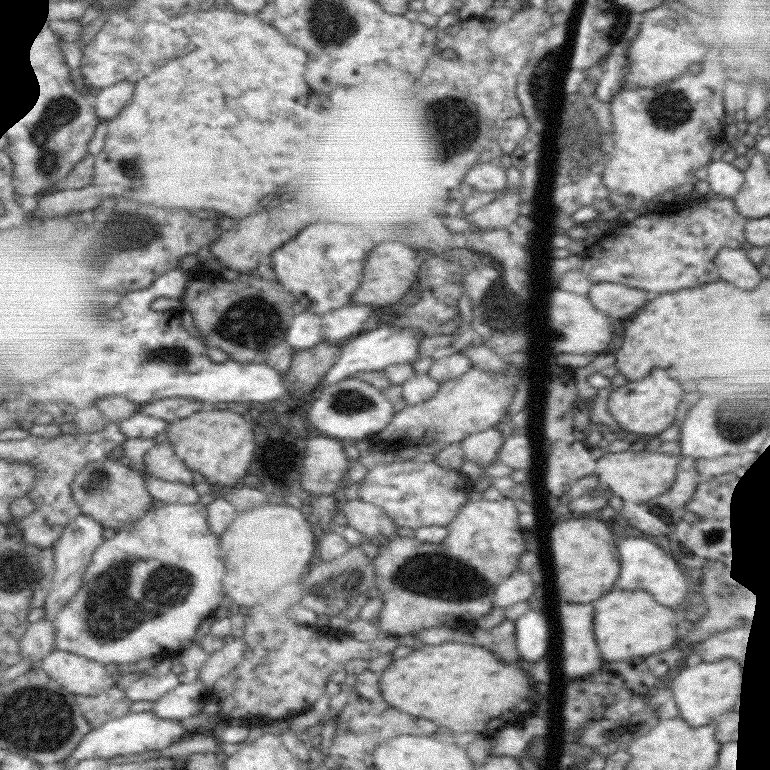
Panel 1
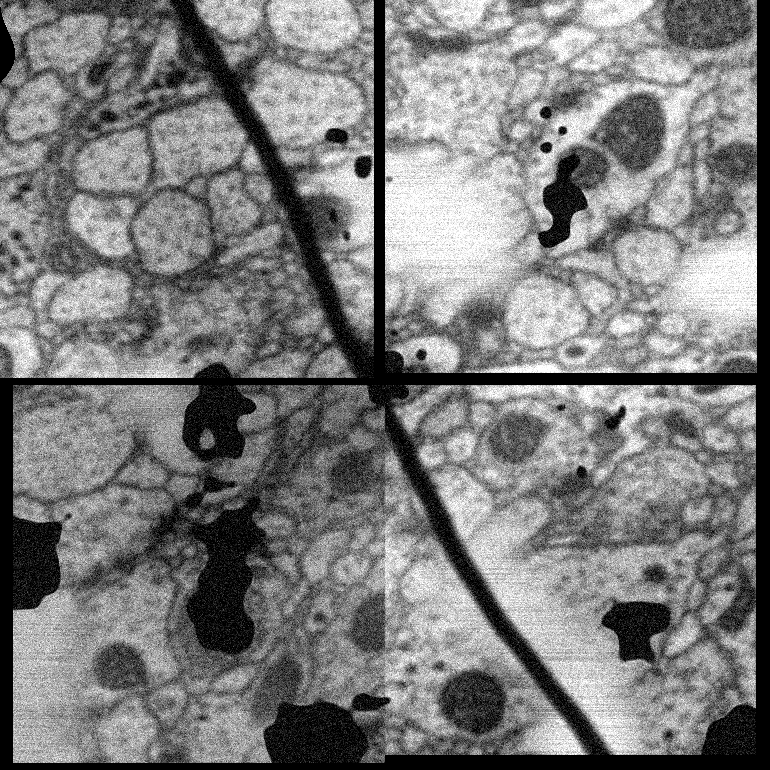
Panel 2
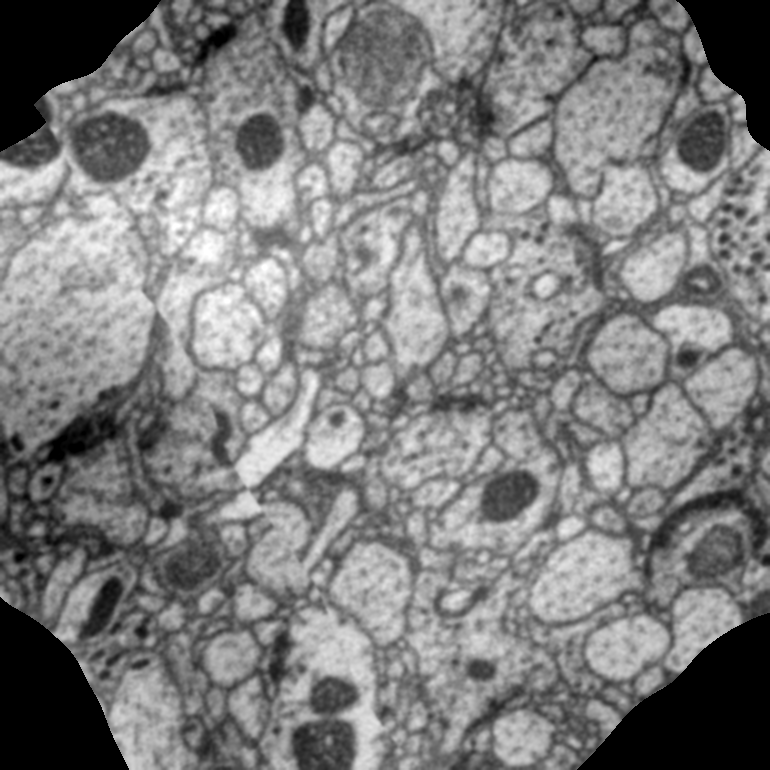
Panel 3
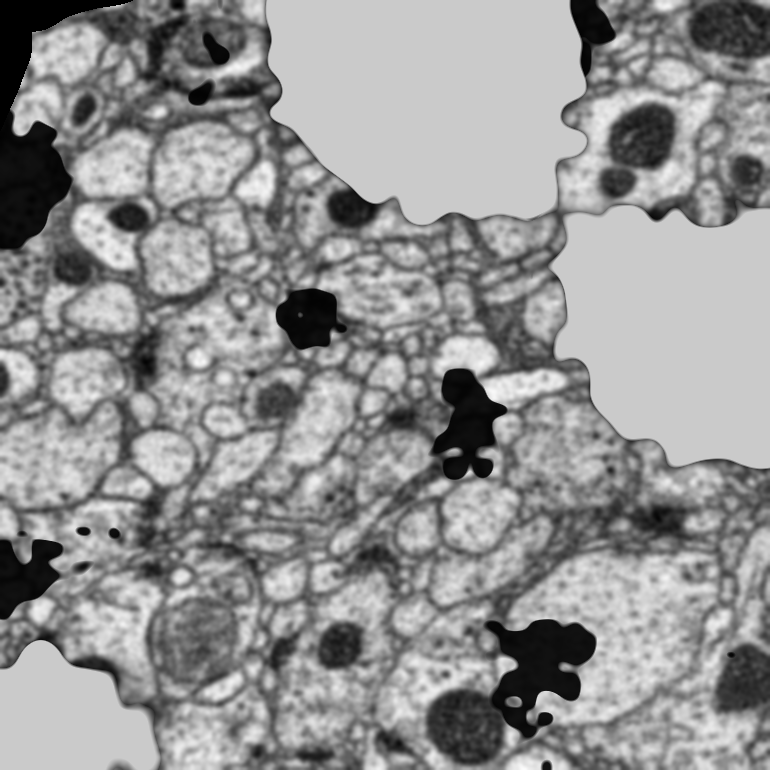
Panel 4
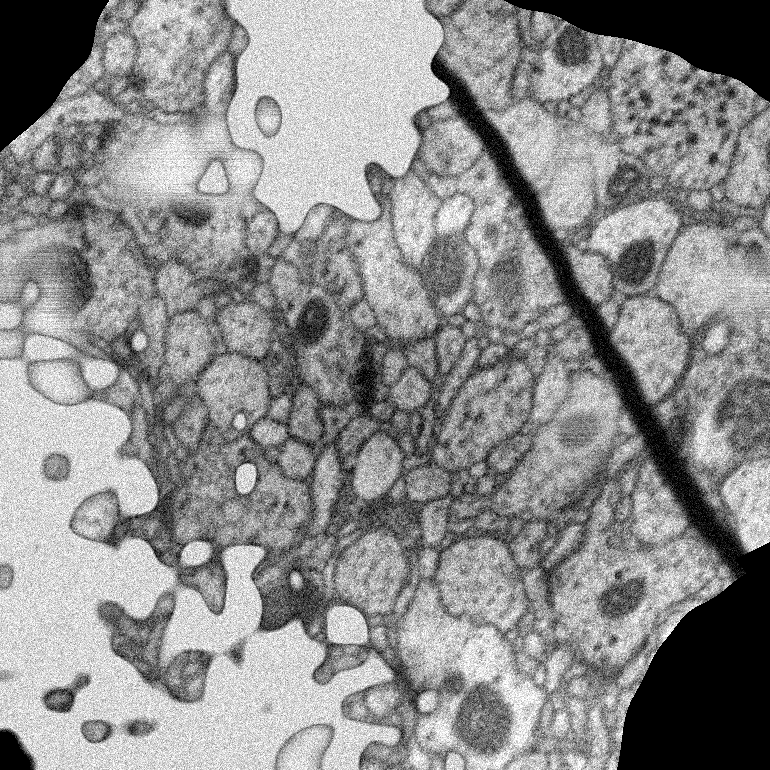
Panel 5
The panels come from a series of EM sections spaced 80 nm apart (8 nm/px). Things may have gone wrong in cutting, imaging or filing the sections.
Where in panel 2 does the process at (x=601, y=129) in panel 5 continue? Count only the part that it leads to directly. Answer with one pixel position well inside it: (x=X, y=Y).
(x=23, y=317)

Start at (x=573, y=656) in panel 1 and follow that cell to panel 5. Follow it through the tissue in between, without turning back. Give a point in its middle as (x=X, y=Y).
(x=644, y=356)

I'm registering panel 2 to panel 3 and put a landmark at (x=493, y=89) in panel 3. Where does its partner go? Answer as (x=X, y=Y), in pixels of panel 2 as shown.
(x=146, y=536)

